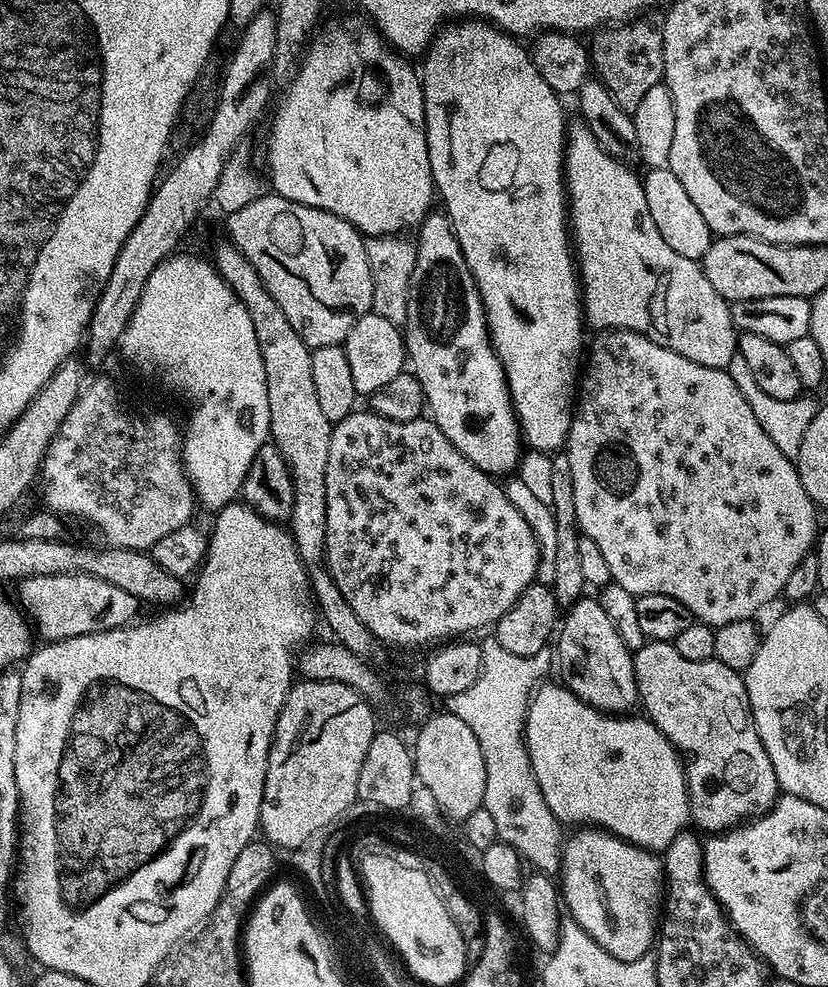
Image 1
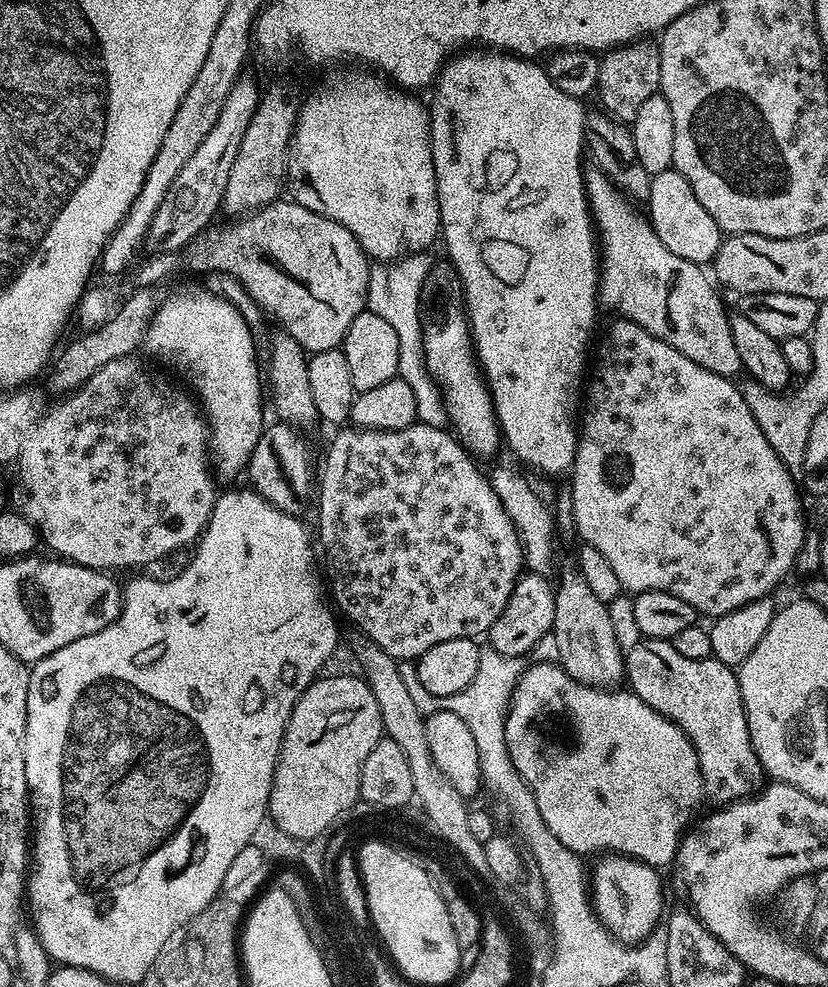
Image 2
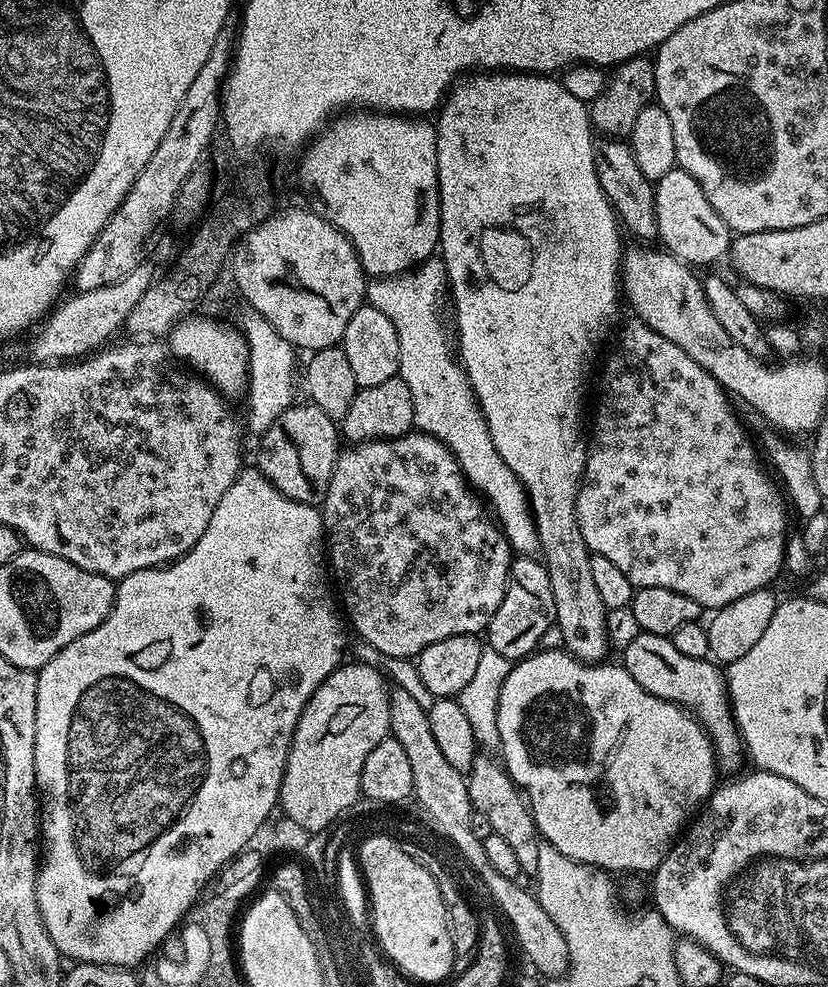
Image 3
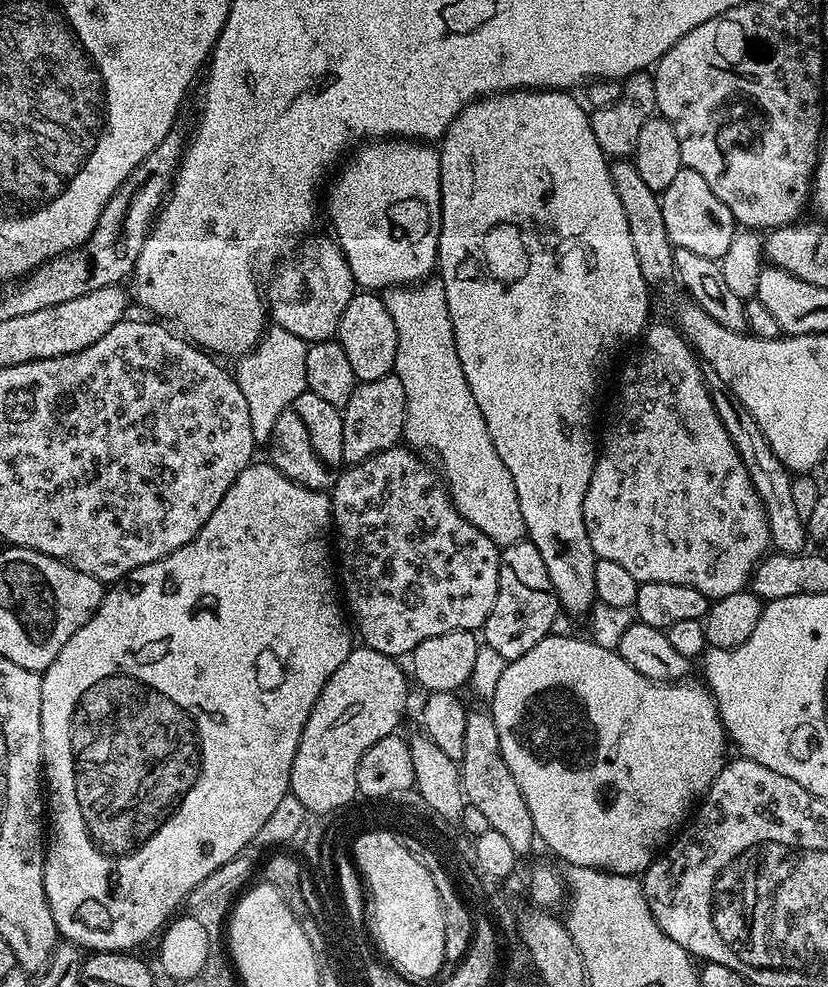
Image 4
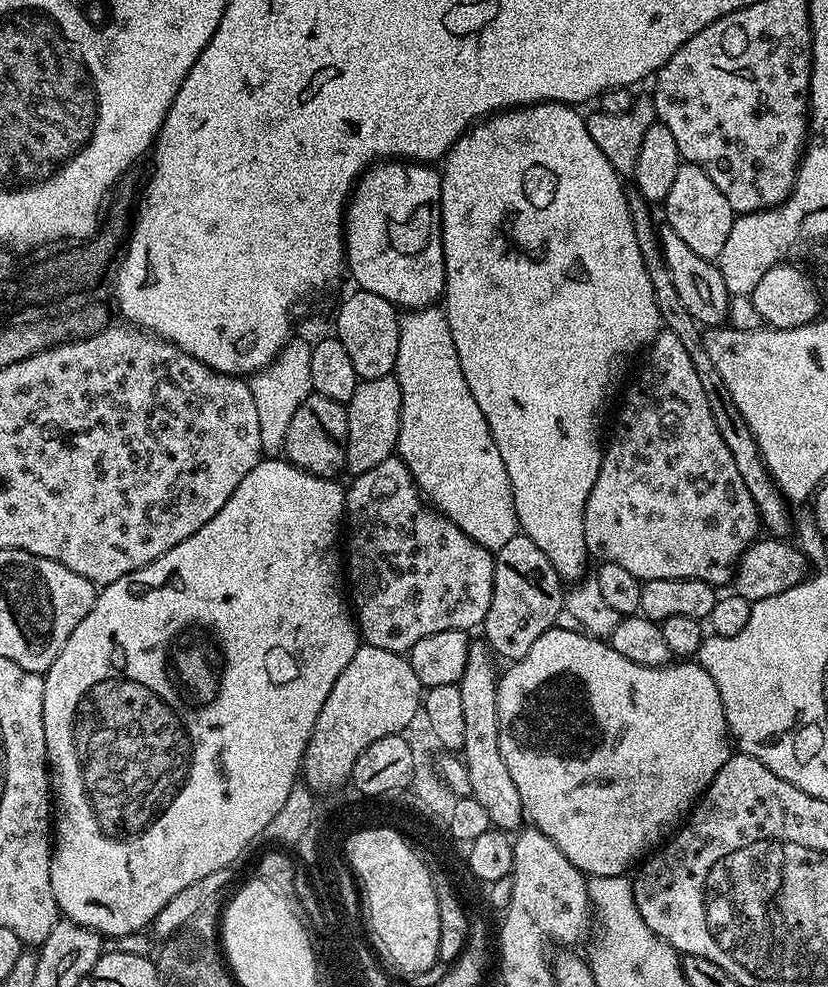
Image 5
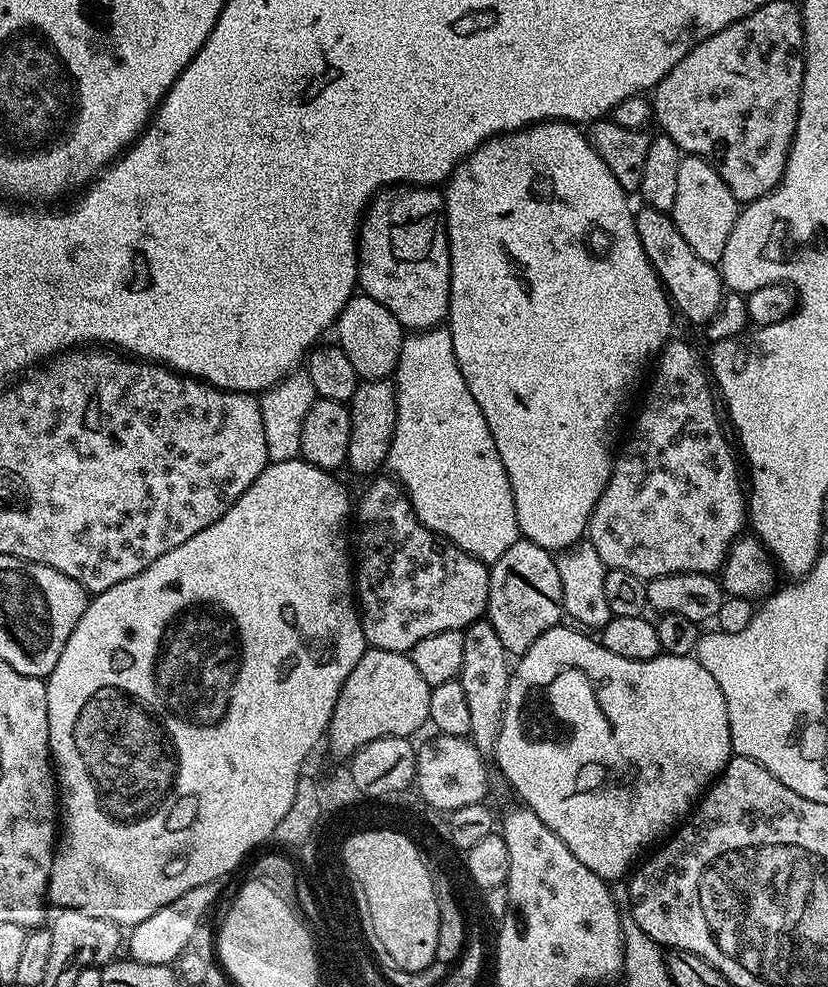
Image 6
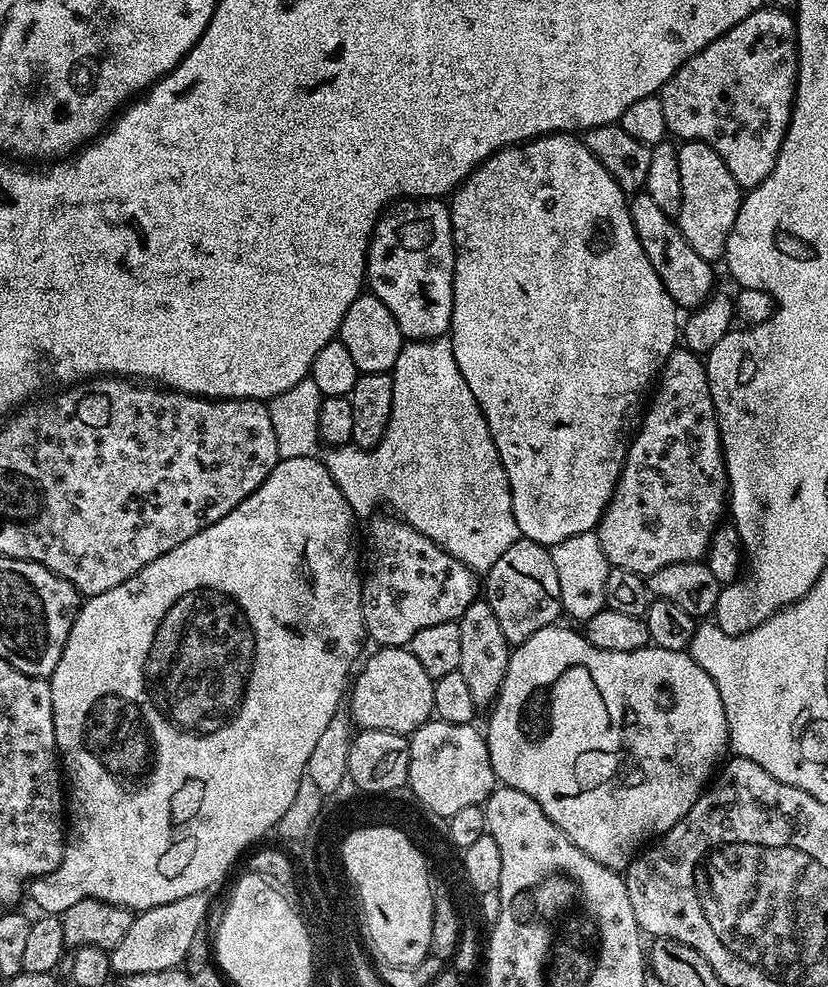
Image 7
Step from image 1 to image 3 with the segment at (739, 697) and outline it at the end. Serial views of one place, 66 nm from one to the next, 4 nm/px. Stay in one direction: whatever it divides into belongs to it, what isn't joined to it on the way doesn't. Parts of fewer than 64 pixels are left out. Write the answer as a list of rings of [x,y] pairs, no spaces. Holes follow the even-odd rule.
[[[642,631],[636,635],[634,642],[630,642],[630,646],[622,649],[622,656],[622,667],[628,671],[630,678],[634,678],[634,682],[642,686],[642,690],[672,704],[679,704],[696,717],[697,723],[708,733],[712,751],[716,753],[716,763],[723,771],[725,768],[735,773],[735,768],[745,763],[744,742],[736,727],[728,681],[725,673],[711,659],[686,658],[686,654],[681,654],[669,637]]]

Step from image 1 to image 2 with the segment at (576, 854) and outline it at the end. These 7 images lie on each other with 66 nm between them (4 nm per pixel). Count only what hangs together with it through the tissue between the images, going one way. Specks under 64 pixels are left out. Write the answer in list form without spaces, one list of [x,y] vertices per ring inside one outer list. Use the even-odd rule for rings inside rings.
[[[604,854],[596,864],[596,869],[590,872],[590,903],[600,919],[600,923],[625,946],[635,946],[648,939],[657,931],[656,924],[665,915],[664,912],[664,884],[660,881],[661,873],[644,864],[641,860],[634,860],[631,856],[619,854]]]

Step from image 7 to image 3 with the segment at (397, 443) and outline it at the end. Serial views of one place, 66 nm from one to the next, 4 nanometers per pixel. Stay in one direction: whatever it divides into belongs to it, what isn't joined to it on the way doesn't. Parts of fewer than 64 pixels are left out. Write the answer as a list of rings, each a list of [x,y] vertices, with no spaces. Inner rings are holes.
[[[412,274],[372,278],[366,284],[367,303],[373,304],[398,330],[398,375],[410,390],[414,402],[414,425],[427,436],[438,438],[456,455],[469,484],[486,501],[495,519],[512,546],[513,553],[532,556],[539,553],[540,539],[532,504],[522,482],[502,462],[498,450],[488,433],[488,423],[481,409],[474,406],[474,392],[461,365],[452,361],[448,340],[444,337],[444,324],[436,312],[424,312],[424,300]],[[473,406],[473,408],[472,408]],[[493,508],[493,509],[492,509]],[[496,511],[496,512],[495,512]]]

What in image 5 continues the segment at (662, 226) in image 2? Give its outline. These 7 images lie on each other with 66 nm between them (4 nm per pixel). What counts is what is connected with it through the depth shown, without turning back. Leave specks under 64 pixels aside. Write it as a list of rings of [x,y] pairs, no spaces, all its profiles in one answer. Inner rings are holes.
[[[681,163],[678,174],[670,186],[670,194],[662,202],[667,227],[675,230],[682,242],[694,250],[702,258],[716,262],[722,254],[722,246],[726,246],[726,238],[730,238],[734,213],[730,202],[722,195],[722,190],[710,182],[710,174],[697,164]]]

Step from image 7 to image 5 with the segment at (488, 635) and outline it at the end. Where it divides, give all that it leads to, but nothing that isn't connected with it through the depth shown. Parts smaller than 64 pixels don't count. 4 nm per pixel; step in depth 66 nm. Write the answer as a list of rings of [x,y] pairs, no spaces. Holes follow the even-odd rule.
[[[474,640],[469,643],[466,670],[458,683],[465,716],[465,741],[460,754],[467,766],[467,777],[470,778],[471,784],[470,794],[485,807],[493,827],[500,831],[514,832],[523,825],[525,815],[518,788],[506,767],[506,762],[502,759],[497,714],[499,679],[493,661],[495,662],[493,653],[485,641]]]

